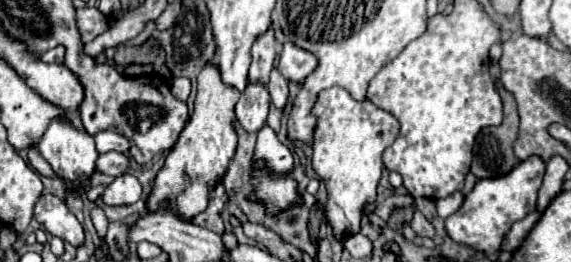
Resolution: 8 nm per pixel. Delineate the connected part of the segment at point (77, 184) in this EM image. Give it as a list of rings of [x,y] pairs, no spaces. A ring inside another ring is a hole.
[[[52,122],[52,126],[48,126],[44,138],[40,140],[38,150],[44,156],[44,160],[52,166],[56,176],[60,176],[68,184],[70,194],[80,196],[88,188],[90,178],[96,172],[96,160],[100,156],[100,152],[96,150],[94,138],[88,132],[80,132],[68,122]]]

